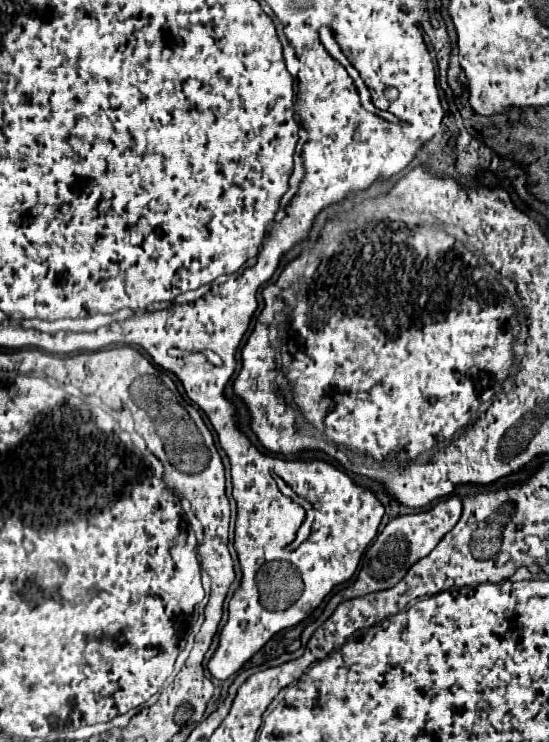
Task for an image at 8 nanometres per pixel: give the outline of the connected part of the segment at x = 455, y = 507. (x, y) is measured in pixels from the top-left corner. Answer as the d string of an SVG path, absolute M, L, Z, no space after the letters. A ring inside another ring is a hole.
M450 496L446 502L438 502L436 506L432 506L426 512L418 512L418 514L408 514L408 516L398 516L392 522L388 522L382 530L382 534L372 542L372 546L368 548L368 564L362 564L356 582L350 588L340 590L336 596L332 596L332 600L326 606L324 616L320 616L320 622L332 614L332 610L344 602L344 600L352 600L352 598L360 598L372 592L380 592L380 590L388 590L392 586L396 586L408 572L408 568L418 562L420 558L424 558L426 554L430 554L436 544L444 538L444 534L448 534L458 518L462 514L462 502L458 496Z

